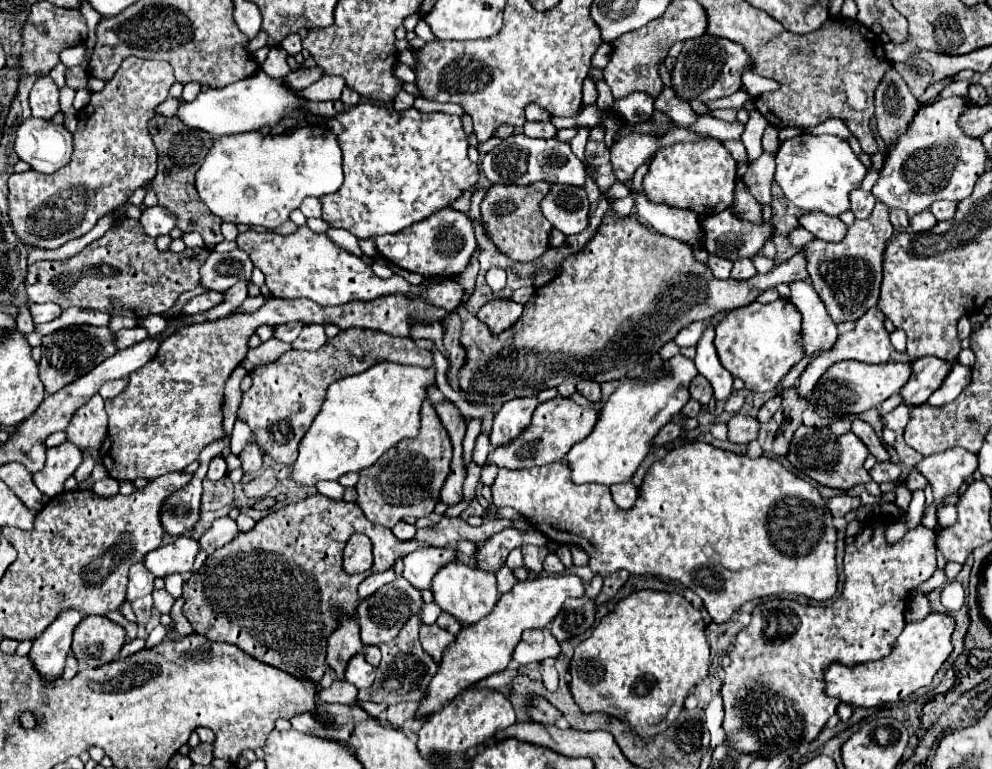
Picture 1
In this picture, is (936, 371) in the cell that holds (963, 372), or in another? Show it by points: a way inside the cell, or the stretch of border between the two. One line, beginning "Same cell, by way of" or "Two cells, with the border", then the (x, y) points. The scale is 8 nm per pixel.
Two cells, with the border (928, 402), (932, 393), (939, 389), (939, 386), (942, 386), (944, 379), (947, 377), (947, 374), (950, 374), (951, 368), (956, 362)

